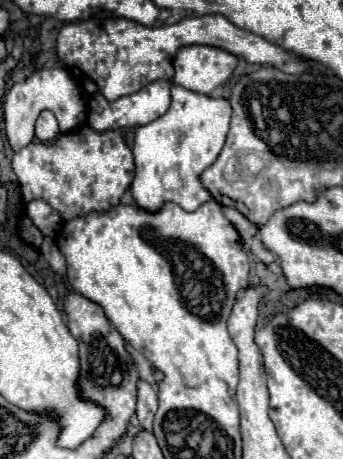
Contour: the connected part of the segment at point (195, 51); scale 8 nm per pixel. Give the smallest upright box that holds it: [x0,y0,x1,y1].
[174,46,238,94]

